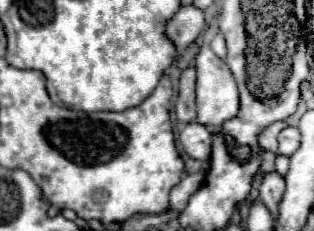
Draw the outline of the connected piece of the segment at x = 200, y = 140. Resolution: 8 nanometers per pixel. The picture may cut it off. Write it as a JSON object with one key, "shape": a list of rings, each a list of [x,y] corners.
{"shape":[[[193,121],[193,123],[185,123],[179,131],[179,141],[185,149],[185,153],[193,159],[201,159],[201,161],[207,161],[209,155],[211,155],[211,131]]]}

